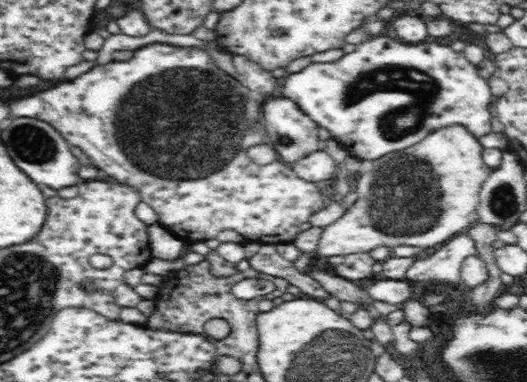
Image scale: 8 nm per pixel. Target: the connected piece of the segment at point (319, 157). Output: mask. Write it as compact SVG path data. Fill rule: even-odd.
M322 149L290 163L290 167L298 177L312 183L334 178L337 170L336 161Z

